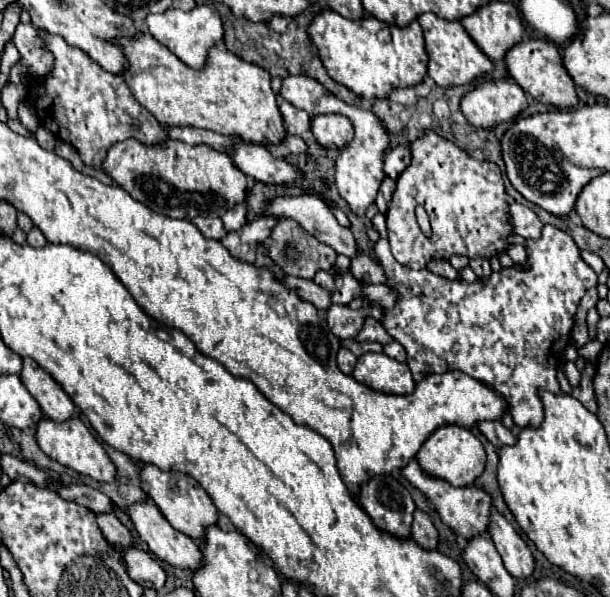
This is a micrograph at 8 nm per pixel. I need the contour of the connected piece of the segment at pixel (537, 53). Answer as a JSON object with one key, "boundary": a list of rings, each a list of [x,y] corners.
{"boundary":[[[523,38],[517,42],[507,54],[505,54],[507,70],[509,76],[527,92],[531,94],[537,102],[551,104],[557,108],[569,108],[577,104],[577,94],[575,94],[575,84],[567,70],[563,68],[559,48],[549,42],[549,40],[539,40],[539,38]]]}

